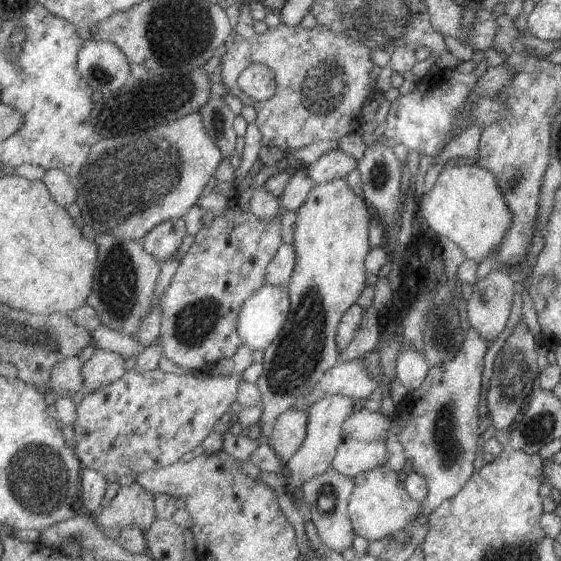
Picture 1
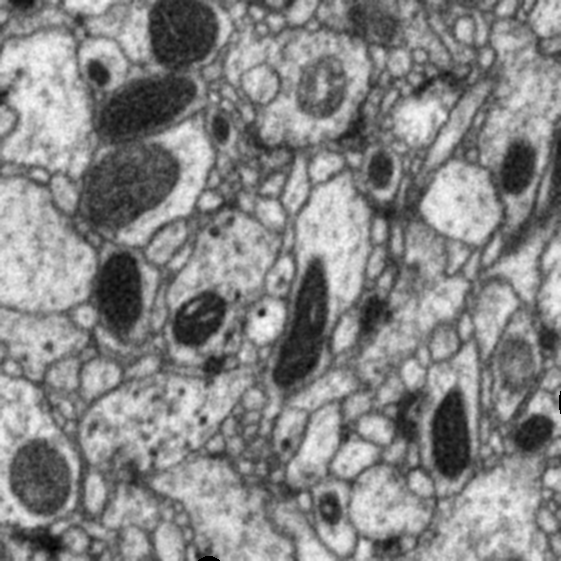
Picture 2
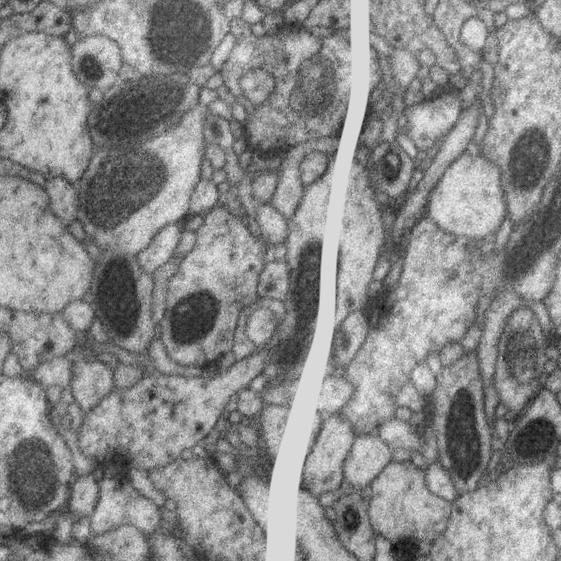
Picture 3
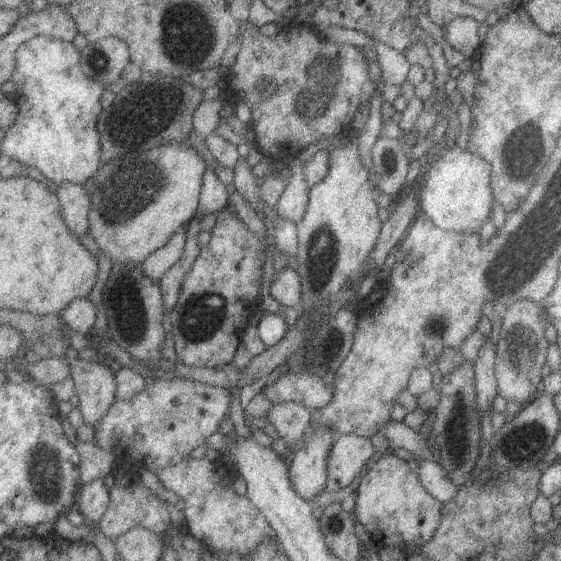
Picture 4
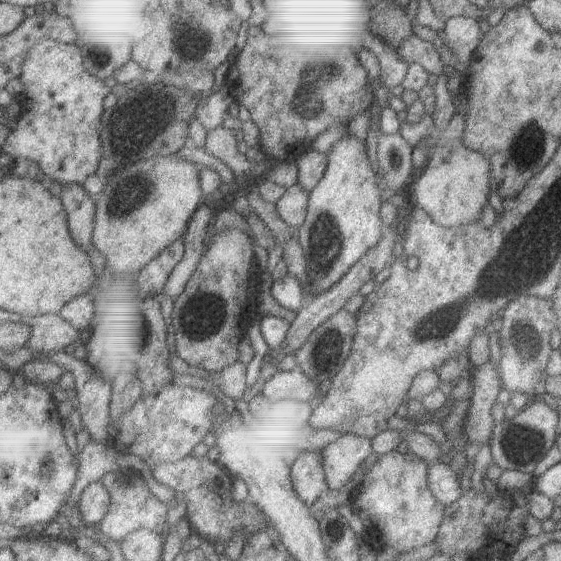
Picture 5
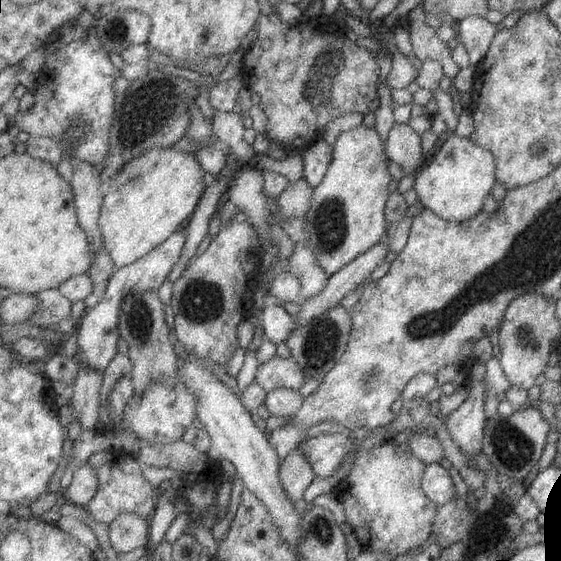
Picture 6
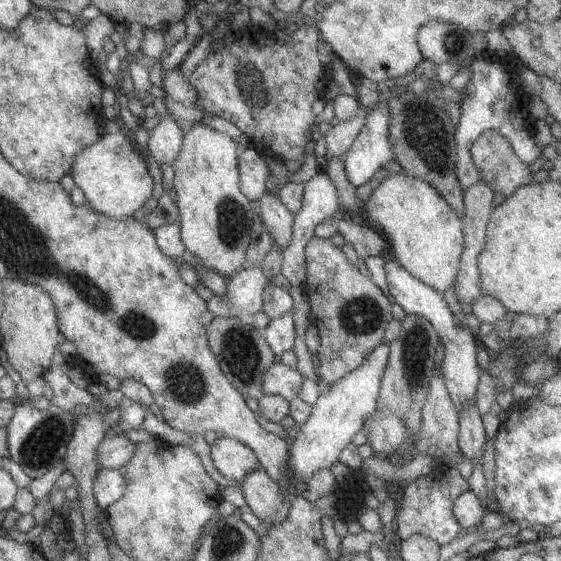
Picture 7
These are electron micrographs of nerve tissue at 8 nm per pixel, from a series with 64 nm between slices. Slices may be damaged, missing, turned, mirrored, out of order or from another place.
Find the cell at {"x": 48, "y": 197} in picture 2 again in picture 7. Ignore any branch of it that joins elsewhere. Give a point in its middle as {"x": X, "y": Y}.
{"x": 549, "y": 243}

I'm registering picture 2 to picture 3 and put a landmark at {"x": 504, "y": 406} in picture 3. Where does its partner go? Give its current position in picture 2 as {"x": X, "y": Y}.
{"x": 500, "y": 406}

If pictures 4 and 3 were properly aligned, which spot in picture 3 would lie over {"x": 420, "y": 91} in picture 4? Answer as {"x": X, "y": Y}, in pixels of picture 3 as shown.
{"x": 429, "y": 92}

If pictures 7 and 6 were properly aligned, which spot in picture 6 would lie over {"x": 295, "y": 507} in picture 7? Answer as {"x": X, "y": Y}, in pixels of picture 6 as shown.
{"x": 254, "y": 496}

